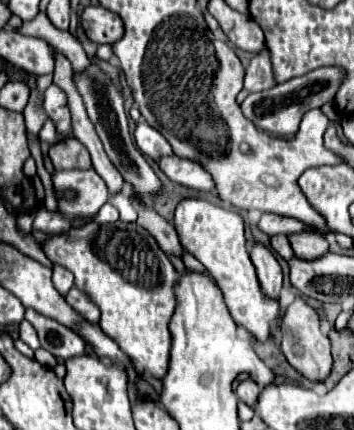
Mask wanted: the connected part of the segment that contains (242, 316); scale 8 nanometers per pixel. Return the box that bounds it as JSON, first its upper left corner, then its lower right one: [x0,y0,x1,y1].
[175,198,279,342]

